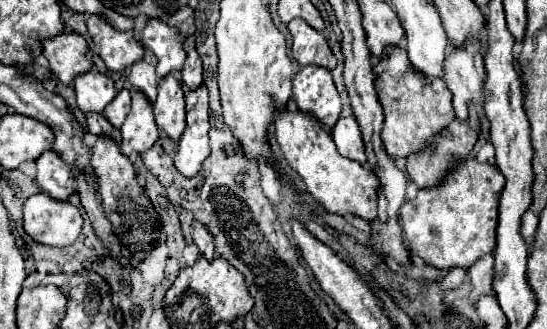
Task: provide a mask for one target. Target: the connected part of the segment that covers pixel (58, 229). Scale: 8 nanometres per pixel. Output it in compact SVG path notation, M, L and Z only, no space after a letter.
M43 192L23 204L23 228L35 242L69 246L77 240L81 226L83 218L73 204L53 200Z

